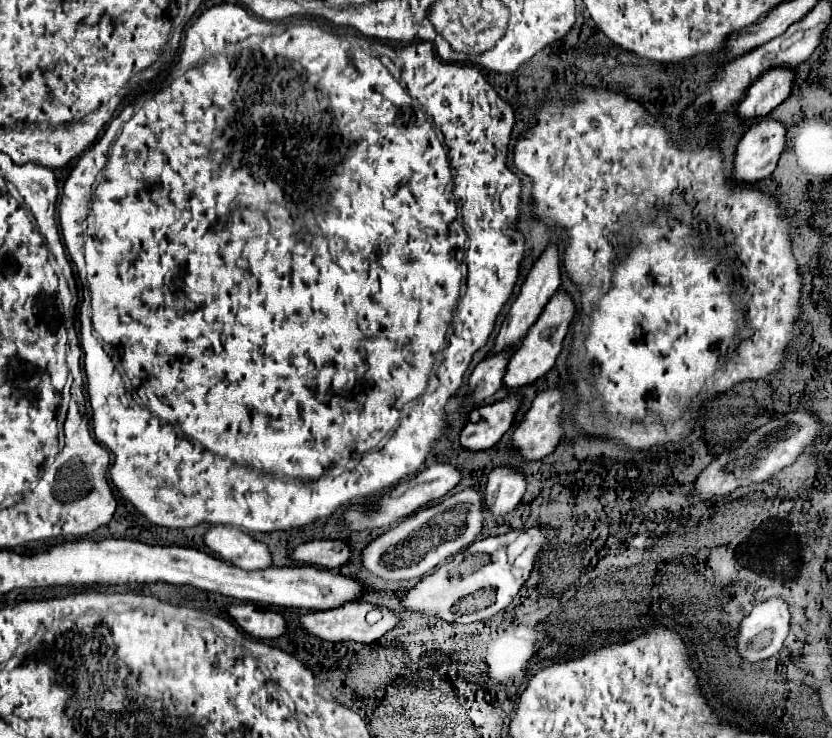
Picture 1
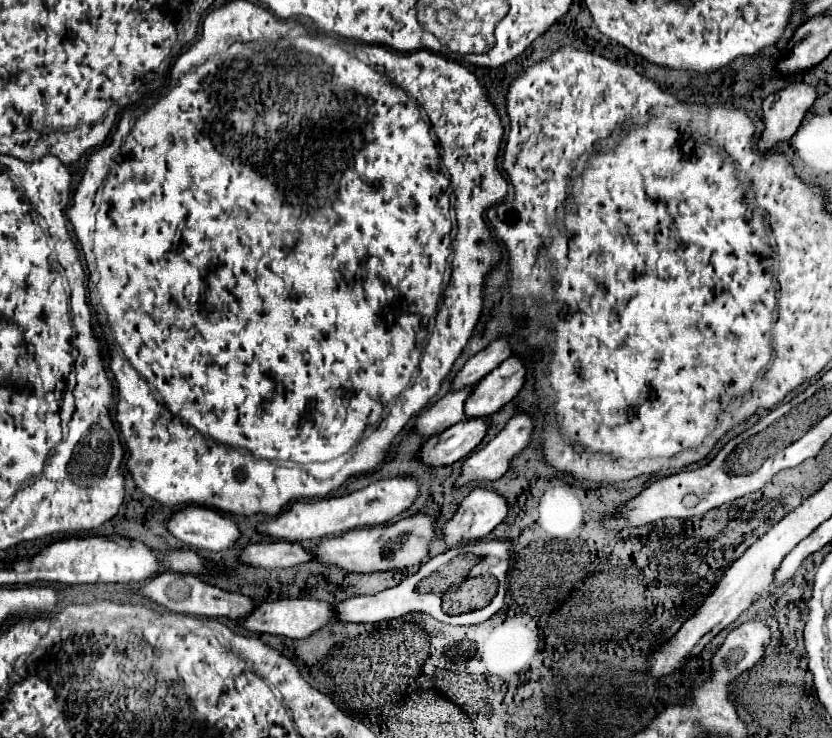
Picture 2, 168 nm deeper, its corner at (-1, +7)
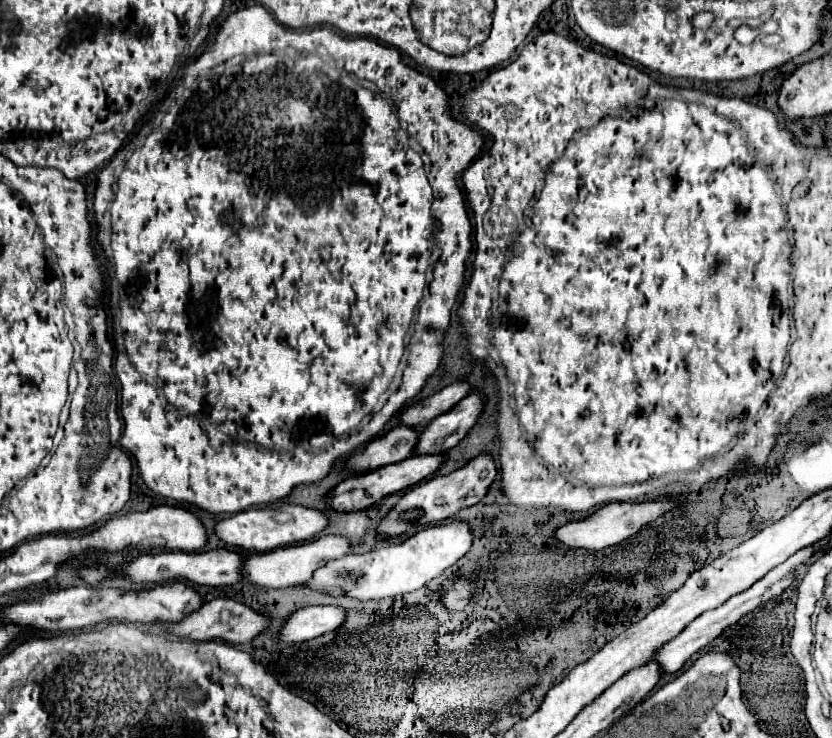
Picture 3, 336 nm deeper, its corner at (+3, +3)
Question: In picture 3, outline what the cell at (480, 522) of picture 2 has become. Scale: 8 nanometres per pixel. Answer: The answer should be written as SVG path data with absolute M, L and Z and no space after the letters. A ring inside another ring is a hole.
M452 519L444 525L440 523L426 527L400 545L386 545L364 555L346 555L346 559L336 559L334 563L328 563L326 567L318 569L314 573L314 579L304 585L330 595L346 593L360 601L406 595L424 587L428 581L442 575L444 569L452 567L462 555L470 551L472 541L472 527L466 521Z

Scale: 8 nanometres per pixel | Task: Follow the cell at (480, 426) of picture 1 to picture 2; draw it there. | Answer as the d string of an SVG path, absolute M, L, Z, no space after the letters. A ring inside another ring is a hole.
M468 419L452 425L450 429L442 431L440 435L430 437L422 443L418 451L418 459L426 467L446 467L464 457L468 457L474 447L486 435L488 421L486 419Z

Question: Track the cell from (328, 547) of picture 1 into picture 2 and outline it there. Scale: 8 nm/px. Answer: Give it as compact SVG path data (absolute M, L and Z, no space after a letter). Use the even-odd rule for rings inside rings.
M252 543L242 549L238 555L240 563L250 567L262 567L262 569L282 569L282 567L294 567L300 563L306 563L310 559L310 553L298 545L298 543Z

